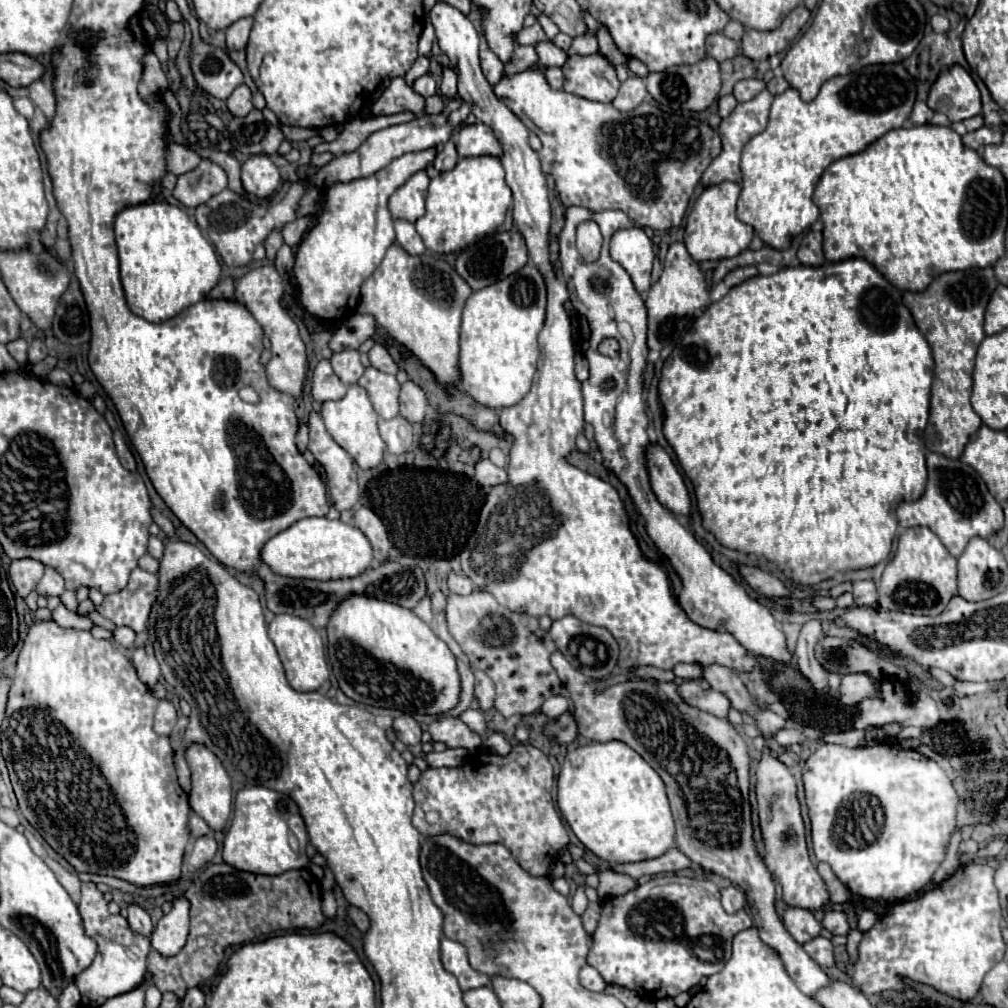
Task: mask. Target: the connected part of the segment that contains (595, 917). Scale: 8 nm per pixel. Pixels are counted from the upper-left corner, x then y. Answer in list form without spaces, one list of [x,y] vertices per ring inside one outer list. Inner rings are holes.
[[[589,902],[585,914],[583,914],[583,926],[585,930],[591,934],[599,922],[599,914],[601,914],[601,904],[599,902]]]

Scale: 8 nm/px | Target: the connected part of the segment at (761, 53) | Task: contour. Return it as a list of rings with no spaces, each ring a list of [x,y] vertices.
[[[799,6],[787,14],[783,24],[769,32],[759,30],[747,30],[741,40],[741,52],[751,60],[765,60],[777,52],[783,52],[789,48],[789,44],[795,40],[799,30],[809,20],[811,12],[805,6]]]

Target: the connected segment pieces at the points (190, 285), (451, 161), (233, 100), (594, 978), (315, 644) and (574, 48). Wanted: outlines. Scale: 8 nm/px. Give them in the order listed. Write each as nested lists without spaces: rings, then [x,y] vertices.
[[[167,202],[123,208],[115,218],[121,282],[133,314],[149,322],[167,322],[187,306],[203,300],[221,278],[221,264],[211,242],[185,210]]]
[[[449,140],[443,148],[441,148],[441,152],[437,154],[437,158],[435,158],[435,170],[437,172],[447,172],[447,170],[453,170],[455,168],[455,164],[457,164],[457,160],[459,160],[459,156],[457,156],[457,152],[455,152],[455,144]]]
[[[241,84],[233,90],[233,94],[227,98],[227,108],[233,116],[247,116],[253,110],[253,100],[251,100],[251,90]]]
[[[585,966],[579,974],[579,980],[581,980],[581,986],[585,986],[591,992],[603,992],[607,986],[607,982],[601,978],[601,974],[593,966]]]
[[[277,614],[273,622],[269,624],[269,638],[273,640],[279,658],[285,666],[285,674],[289,684],[297,692],[313,692],[319,690],[321,684],[329,678],[329,668],[325,660],[325,648],[319,632],[305,620],[305,618],[295,618],[289,614]]]
[[[589,30],[587,34],[583,34],[583,36],[577,36],[575,40],[573,40],[573,44],[571,44],[571,48],[569,48],[569,56],[593,56],[593,54],[597,54],[599,50],[597,50],[597,38],[595,38],[595,32],[593,30]]]

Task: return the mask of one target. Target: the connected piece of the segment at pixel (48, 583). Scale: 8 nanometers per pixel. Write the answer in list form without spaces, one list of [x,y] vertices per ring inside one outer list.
[[[45,566],[45,574],[43,578],[39,580],[37,584],[37,592],[41,596],[61,596],[65,592],[65,582],[63,582],[63,576],[51,568],[51,566]]]

